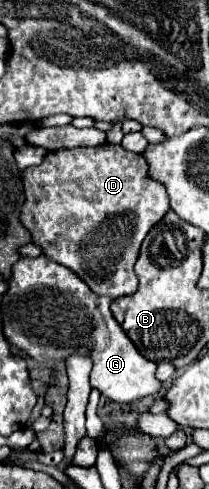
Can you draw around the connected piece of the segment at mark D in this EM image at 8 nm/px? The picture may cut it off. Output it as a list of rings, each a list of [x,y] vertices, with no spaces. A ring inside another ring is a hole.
[[[103,143],[97,147],[77,147],[77,149],[57,149],[57,151],[49,151],[41,165],[35,165],[35,167],[29,167],[23,171],[23,185],[25,185],[25,203],[21,207],[21,223],[25,229],[29,229],[29,233],[33,237],[31,241],[45,253],[47,259],[57,261],[57,263],[65,265],[67,269],[71,269],[73,273],[77,273],[91,287],[91,291],[95,295],[107,295],[107,297],[115,299],[115,297],[137,291],[137,275],[133,271],[133,265],[137,261],[139,247],[141,247],[145,235],[151,231],[151,227],[155,223],[159,223],[165,217],[165,213],[169,211],[169,201],[165,197],[165,189],[161,189],[161,185],[157,185],[157,181],[149,181],[143,155],[137,155],[137,153],[123,149],[119,143],[117,145]]]

